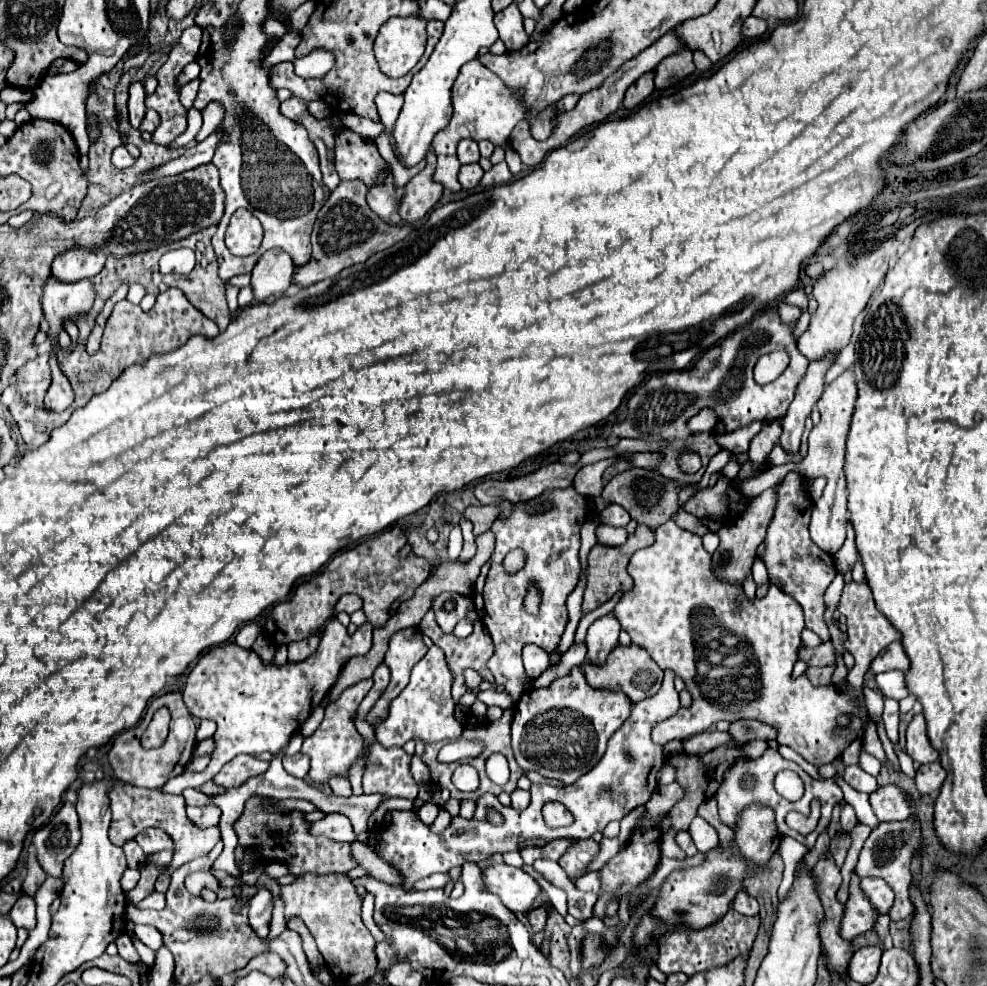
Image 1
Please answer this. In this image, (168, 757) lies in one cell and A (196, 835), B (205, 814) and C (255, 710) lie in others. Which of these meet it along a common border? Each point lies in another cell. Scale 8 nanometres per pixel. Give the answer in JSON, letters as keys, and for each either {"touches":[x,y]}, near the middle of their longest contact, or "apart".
{"A":{"touches":[135,785]},"B":"apart","C":{"touches":[186,707]}}

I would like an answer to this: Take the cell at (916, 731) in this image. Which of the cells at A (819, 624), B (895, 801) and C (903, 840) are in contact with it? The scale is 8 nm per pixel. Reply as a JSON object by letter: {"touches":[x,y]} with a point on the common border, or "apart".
{"A":"apart","B":"apart","C":"apart"}

